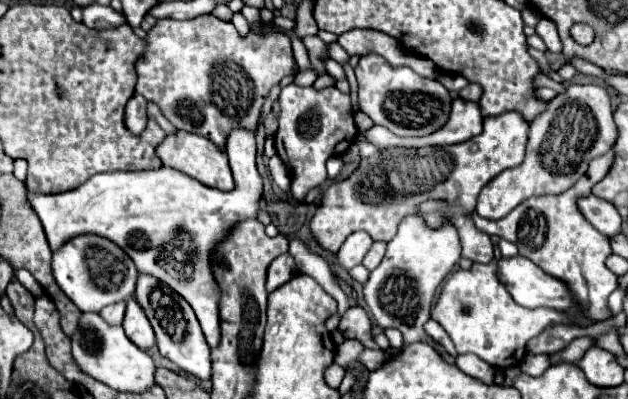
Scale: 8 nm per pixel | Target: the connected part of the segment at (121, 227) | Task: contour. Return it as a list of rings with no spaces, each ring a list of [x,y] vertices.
[[[244,128],[230,130],[226,152],[236,182],[232,192],[208,188],[178,170],[162,166],[158,170],[142,172],[104,172],[64,194],[46,196],[28,192],[26,196],[44,226],[52,250],[58,250],[58,246],[78,234],[92,232],[110,238],[126,250],[138,272],[152,274],[168,284],[192,306],[208,346],[214,348],[220,338],[220,318],[218,284],[214,282],[208,264],[210,252],[240,218],[256,218],[262,196],[262,178],[256,170],[254,132]]]

